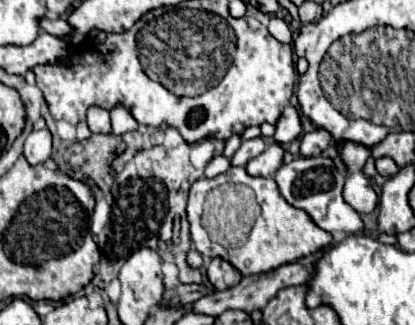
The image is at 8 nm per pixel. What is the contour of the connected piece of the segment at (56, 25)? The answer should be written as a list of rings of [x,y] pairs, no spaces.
[[[43,17],[43,19],[39,19],[39,27],[41,27],[45,33],[51,33],[51,35],[55,35],[55,37],[63,37],[63,35],[67,35],[67,33],[71,31],[69,23],[67,23],[65,19],[61,19],[61,17],[57,17],[57,19],[47,19],[47,17]]]

